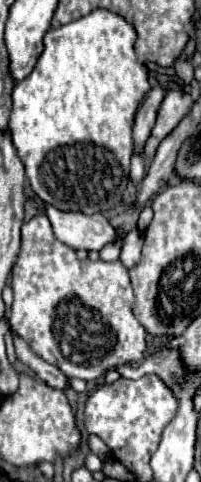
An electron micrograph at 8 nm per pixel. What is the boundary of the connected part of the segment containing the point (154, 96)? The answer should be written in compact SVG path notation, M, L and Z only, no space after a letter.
M157 86L147 94L143 104L139 106L137 116L135 116L135 126L133 126L133 142L135 142L137 150L143 150L143 144L151 134L151 128L155 124L155 118L157 118L157 112L159 112L159 106L161 106L165 94L167 94L167 90Z

